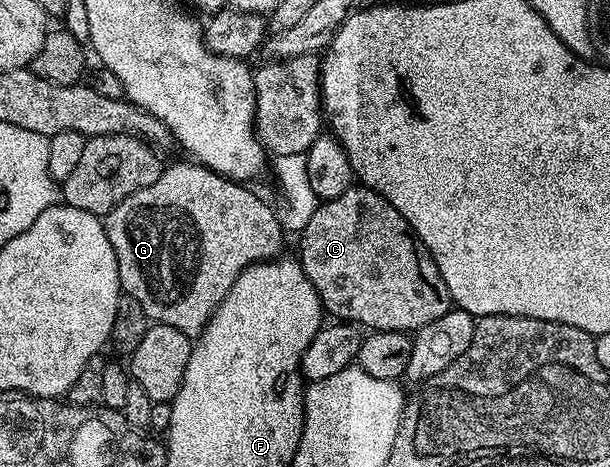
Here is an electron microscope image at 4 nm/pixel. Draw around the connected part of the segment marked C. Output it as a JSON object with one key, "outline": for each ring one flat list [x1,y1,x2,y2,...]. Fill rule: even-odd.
{"outline":[[355,184,343,196,321,202,305,230,299,234,301,254,299,261,307,280,321,297,322,307,334,314,334,319,374,330,422,330,431,320,439,320,451,308,451,299,443,276,431,256,431,252,419,240,419,236,399,216,399,212,383,196,367,187]]}

